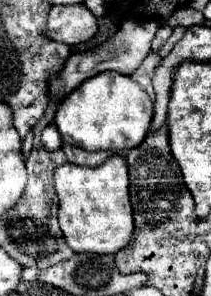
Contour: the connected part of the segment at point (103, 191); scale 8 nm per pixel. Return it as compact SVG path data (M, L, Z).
M122 155L110 157L96 169L64 163L54 173L54 187L60 199L58 223L74 253L114 255L128 245L134 231L134 215L128 197L128 167Z

